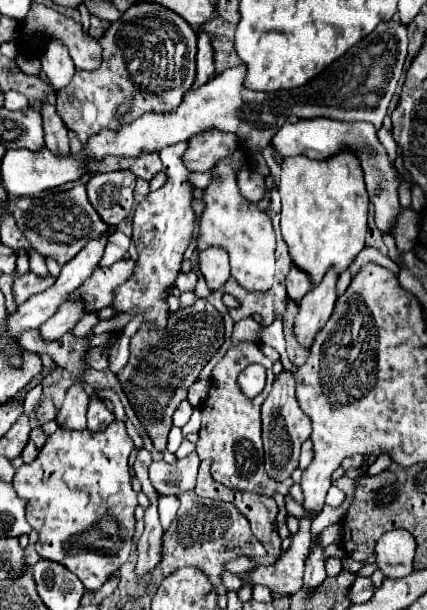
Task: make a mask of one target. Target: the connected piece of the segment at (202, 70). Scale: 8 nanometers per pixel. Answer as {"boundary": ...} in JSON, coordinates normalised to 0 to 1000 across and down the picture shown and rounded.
{"boundary":[[[466,56],[466,85],[461,85],[461,128],[452,141],[471,141],[480,134],[489,134],[489,128],[499,128],[504,121],[504,102],[499,102],[499,85],[494,85],[494,69],[485,66],[489,59]]]}

